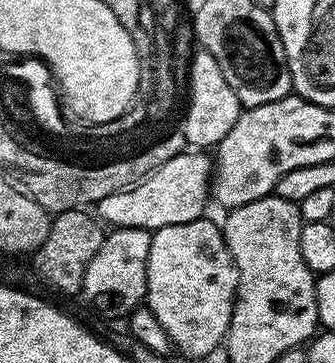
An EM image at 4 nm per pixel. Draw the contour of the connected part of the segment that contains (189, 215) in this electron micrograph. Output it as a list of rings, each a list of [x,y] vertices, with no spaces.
[[[185,149],[177,157],[165,161],[152,175],[121,193],[112,193],[97,204],[97,215],[108,228],[128,227],[159,231],[169,225],[185,225],[194,219],[204,218],[209,204],[213,159],[199,149]]]

